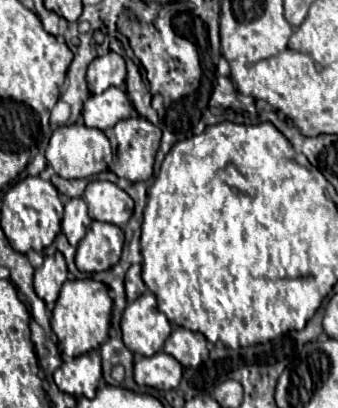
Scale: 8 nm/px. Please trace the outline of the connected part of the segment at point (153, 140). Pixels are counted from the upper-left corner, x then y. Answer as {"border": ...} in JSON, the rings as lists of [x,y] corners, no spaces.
{"border":[[[130,117],[130,119],[118,121],[113,128],[107,129],[105,134],[111,143],[116,160],[110,166],[111,171],[118,177],[124,177],[130,181],[146,181],[154,171],[154,159],[160,147],[162,131],[144,117]]]}

